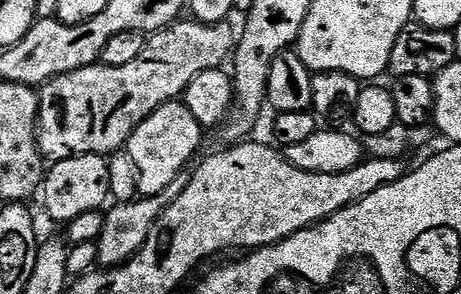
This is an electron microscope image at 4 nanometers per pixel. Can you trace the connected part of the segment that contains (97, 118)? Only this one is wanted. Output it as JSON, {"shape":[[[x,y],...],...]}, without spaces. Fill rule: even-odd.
{"shape":[[[179,20],[173,26],[169,26],[167,30],[161,30],[158,34],[151,34],[146,39],[146,47],[144,52],[140,52],[140,56],[136,56],[136,60],[132,60],[132,64],[124,64],[124,68],[112,68],[111,66],[103,66],[95,64],[92,66],[85,66],[76,72],[68,72],[56,76],[47,82],[45,86],[41,87],[38,94],[38,124],[36,133],[38,136],[38,149],[41,150],[43,159],[49,160],[51,163],[59,162],[65,158],[71,158],[77,154],[100,154],[103,156],[110,156],[113,150],[121,151],[126,143],[130,141],[132,132],[137,126],[145,120],[152,111],[163,106],[166,102],[172,102],[181,99],[186,93],[188,84],[192,80],[196,80],[196,76],[200,76],[200,72],[208,72],[209,70],[219,69],[223,65],[222,61],[226,61],[233,55],[233,49],[236,45],[236,30],[231,26],[231,21],[218,22],[215,26],[209,26],[203,22],[196,22],[193,20]]]}

